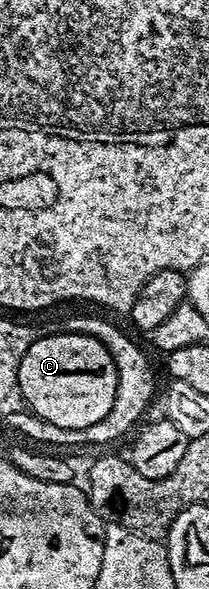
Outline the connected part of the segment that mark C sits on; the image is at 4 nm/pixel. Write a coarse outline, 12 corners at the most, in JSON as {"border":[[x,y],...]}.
{"border":[[89,335],[38,337],[27,410],[81,431],[114,405],[116,366]]}

